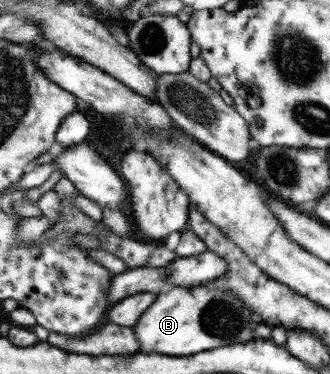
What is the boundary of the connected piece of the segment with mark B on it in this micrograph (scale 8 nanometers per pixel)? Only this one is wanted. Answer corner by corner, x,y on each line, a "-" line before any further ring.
211,285
161,290
132,328
139,342
138,351
181,357
221,345
245,343
254,338
253,327
259,320
243,307
244,303
235,294

